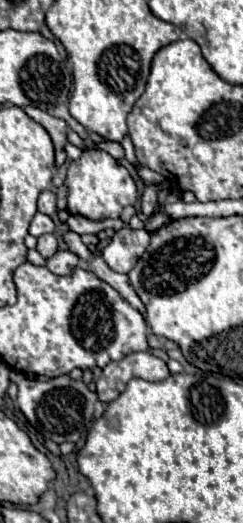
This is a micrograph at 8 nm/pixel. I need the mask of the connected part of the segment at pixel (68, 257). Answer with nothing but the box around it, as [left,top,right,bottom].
[46,250,80,276]

